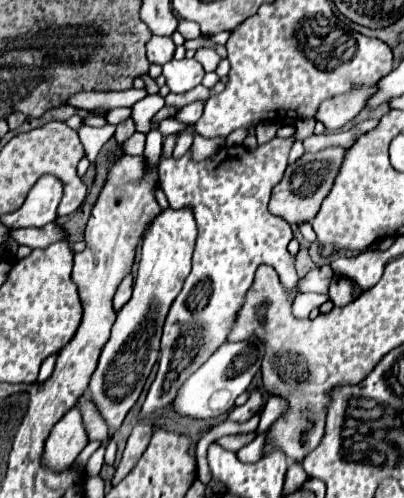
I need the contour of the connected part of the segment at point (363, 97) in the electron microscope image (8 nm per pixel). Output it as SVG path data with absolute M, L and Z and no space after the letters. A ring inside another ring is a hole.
M377 84L373 86L359 86L351 88L349 92L341 96L333 96L331 100L325 100L315 114L315 120L325 126L325 130L339 130L347 122L351 122L365 106L367 100L377 92Z

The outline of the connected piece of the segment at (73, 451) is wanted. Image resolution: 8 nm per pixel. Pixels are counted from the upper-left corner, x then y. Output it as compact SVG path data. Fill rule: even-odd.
M74 406L53 426L45 444L43 460L49 468L55 470L69 468L81 454L81 450L87 446L87 442L89 438L81 410Z

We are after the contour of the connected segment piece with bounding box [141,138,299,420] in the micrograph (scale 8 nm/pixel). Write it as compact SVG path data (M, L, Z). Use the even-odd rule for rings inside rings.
M273 138L267 144L259 144L255 150L245 146L221 146L213 156L201 162L195 162L189 152L181 158L161 160L159 182L169 206L177 208L177 204L181 204L181 208L191 208L199 234L193 252L193 270L165 320L159 370L143 404L141 420L149 420L155 410L171 404L179 384L227 342L235 316L253 284L255 270L261 264L273 266L282 284L295 294L299 276L295 272L295 258L287 252L293 232L285 220L279 220L267 210L271 190L285 174L293 142L295 138Z

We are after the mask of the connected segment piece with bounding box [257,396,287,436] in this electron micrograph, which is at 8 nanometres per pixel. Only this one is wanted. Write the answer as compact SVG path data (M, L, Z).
M271 396L271 398L267 400L267 404L265 404L263 414L261 414L261 422L259 422L259 426L257 426L257 436L259 436L259 434L265 434L265 432L269 430L269 426L283 414L285 408L287 408L287 404L285 404L283 398Z

